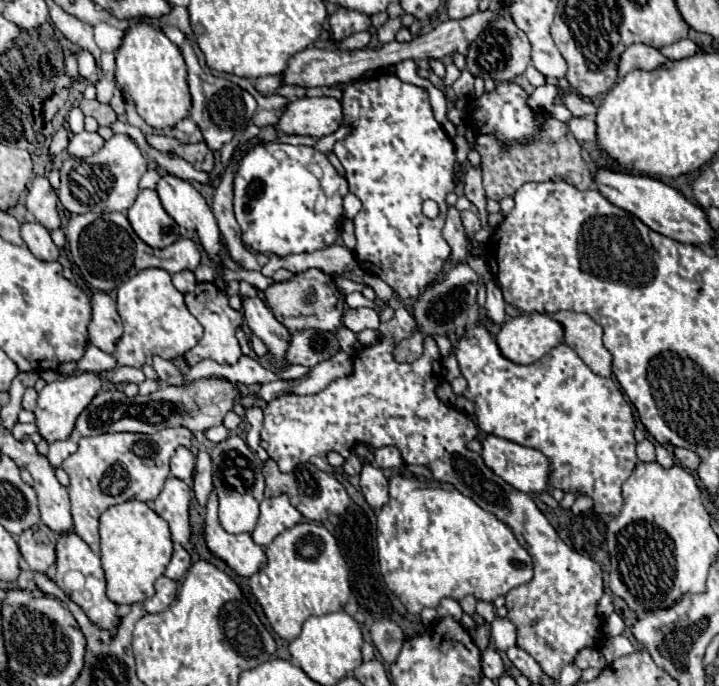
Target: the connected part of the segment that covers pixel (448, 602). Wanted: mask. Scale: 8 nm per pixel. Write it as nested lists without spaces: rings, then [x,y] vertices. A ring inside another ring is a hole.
[[[442,598],[442,602],[440,602],[440,606],[438,606],[438,614],[440,616],[454,616],[456,620],[460,620],[462,618],[462,608],[460,608],[460,604],[456,602],[456,600],[452,600],[452,598]]]

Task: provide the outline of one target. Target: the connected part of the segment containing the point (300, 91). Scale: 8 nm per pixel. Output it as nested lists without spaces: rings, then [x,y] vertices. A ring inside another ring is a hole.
[[[280,86],[278,90],[276,90],[276,94],[278,96],[284,96],[284,98],[288,98],[288,100],[296,100],[296,98],[300,98],[300,96],[304,96],[304,88],[296,88],[296,86]]]

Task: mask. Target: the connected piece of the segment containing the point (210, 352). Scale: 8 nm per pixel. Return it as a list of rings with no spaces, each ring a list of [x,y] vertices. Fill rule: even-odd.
[[[198,282],[196,288],[184,296],[184,300],[186,300],[186,306],[188,306],[190,314],[192,314],[192,316],[202,324],[202,328],[204,328],[204,336],[202,336],[202,340],[196,344],[196,348],[188,350],[188,352],[182,356],[184,362],[186,362],[188,366],[194,366],[194,364],[198,364],[200,360],[210,358],[210,360],[214,360],[214,362],[218,362],[218,364],[236,364],[236,360],[242,356],[242,352],[240,352],[240,344],[238,344],[238,340],[236,340],[234,330],[242,324],[242,314],[230,308],[228,296],[226,296],[216,284],[212,284],[212,282]]]

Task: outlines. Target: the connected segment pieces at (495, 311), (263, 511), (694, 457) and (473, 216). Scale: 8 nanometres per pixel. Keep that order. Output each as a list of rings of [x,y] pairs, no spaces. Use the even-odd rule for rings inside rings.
[[[488,282],[486,288],[488,288],[486,310],[488,310],[490,320],[492,320],[492,322],[504,322],[504,318],[506,318],[506,302],[504,302],[504,298],[502,298],[500,288],[498,288],[494,282]]]
[[[286,494],[276,498],[264,498],[260,502],[260,516],[252,532],[252,540],[260,546],[268,546],[280,532],[292,528],[302,520],[302,514],[290,504]]]
[[[676,448],[676,450],[674,450],[674,456],[678,458],[678,462],[680,462],[684,468],[688,468],[688,470],[692,470],[692,472],[696,472],[696,468],[700,466],[700,456],[698,456],[696,452],[692,452],[692,450]]]
[[[464,210],[464,212],[462,212],[462,224],[464,224],[464,228],[466,228],[468,238],[482,228],[482,226],[480,226],[480,220],[478,220],[478,214],[476,214],[474,210]]]

